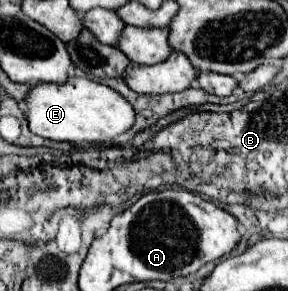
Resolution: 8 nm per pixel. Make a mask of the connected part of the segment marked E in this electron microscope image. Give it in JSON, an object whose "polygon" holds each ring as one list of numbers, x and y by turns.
{"polygon":[[68,77,66,83,36,83,24,97,28,129,54,141,106,141,128,131,134,123,132,105,108,85,88,77]]}

